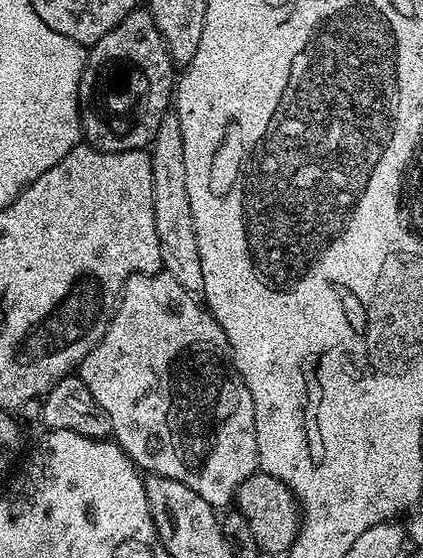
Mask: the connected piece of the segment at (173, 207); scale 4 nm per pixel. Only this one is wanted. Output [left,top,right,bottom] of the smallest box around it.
[150,113,205,294]

